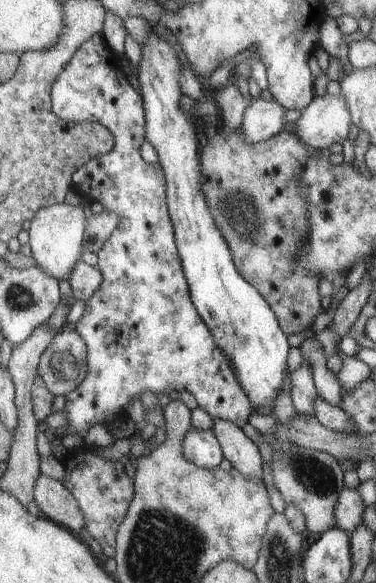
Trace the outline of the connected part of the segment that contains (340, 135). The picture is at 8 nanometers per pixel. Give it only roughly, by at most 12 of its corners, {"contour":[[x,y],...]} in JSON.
{"contour":[[341,93],[316,96],[292,133],[323,150],[348,138],[352,116]]}

